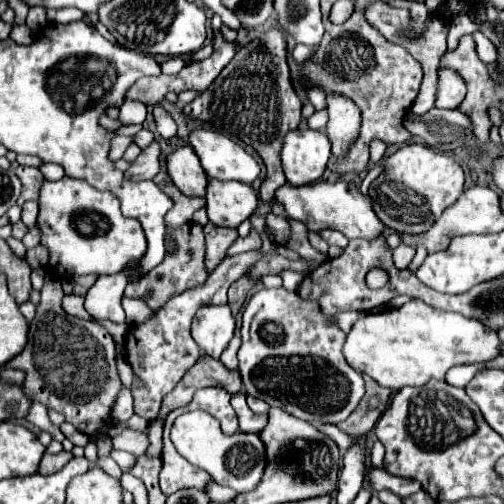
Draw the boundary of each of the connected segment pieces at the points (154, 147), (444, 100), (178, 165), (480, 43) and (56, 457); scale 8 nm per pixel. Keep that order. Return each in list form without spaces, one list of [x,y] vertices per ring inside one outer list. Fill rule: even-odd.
[[[152,142],[146,150],[142,150],[142,154],[132,162],[130,170],[124,174],[130,180],[152,180],[158,170],[160,170],[160,146],[156,142]]]
[[[454,70],[438,72],[438,98],[436,106],[440,109],[458,109],[466,96],[466,86]]]
[[[188,144],[176,148],[172,154],[166,156],[166,170],[182,194],[204,196],[208,176]]]
[[[474,32],[472,38],[474,38],[474,44],[476,44],[476,54],[478,54],[478,58],[480,58],[484,64],[494,62],[494,58],[496,58],[496,54],[494,54],[494,44],[492,44],[482,32]]]
[[[66,450],[60,452],[60,454],[50,454],[50,452],[46,452],[46,454],[42,456],[42,460],[40,460],[38,472],[40,472],[40,474],[54,474],[54,472],[58,472],[70,458],[72,458],[72,454],[66,452]]]

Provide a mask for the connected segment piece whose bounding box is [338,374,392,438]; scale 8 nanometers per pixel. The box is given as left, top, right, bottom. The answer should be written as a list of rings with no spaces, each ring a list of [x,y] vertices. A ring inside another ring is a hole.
[[[362,374],[362,377],[365,381],[366,394],[364,394],[360,406],[344,422],[338,424],[340,429],[352,434],[354,438],[368,434],[372,430],[376,420],[382,416],[382,410],[386,410],[390,394],[392,394],[392,390],[378,386],[368,375]]]

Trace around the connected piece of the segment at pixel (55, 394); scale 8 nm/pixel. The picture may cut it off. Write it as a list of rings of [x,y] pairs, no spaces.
[[[54,276],[44,278],[44,286],[40,290],[40,302],[36,306],[36,316],[30,322],[30,334],[28,344],[18,358],[6,364],[6,368],[20,368],[26,372],[26,380],[22,388],[30,392],[34,402],[40,402],[48,408],[54,408],[66,416],[66,422],[74,424],[84,434],[96,434],[98,430],[108,432],[110,428],[110,408],[114,404],[114,398],[118,390],[122,388],[122,382],[116,372],[116,360],[114,360],[114,340],[108,334],[108,330],[96,322],[80,320],[76,316],[70,316],[62,310],[62,286],[60,280]]]

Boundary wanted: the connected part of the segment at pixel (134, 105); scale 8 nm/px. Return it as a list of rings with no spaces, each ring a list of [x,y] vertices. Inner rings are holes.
[[[126,100],[120,106],[120,114],[118,120],[122,124],[142,124],[146,118],[146,106],[142,102],[134,102],[134,100]]]

